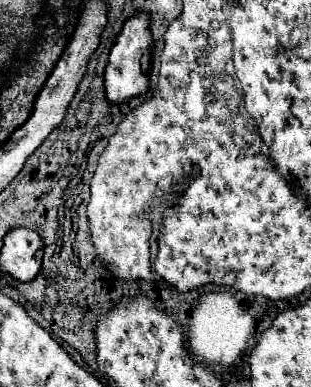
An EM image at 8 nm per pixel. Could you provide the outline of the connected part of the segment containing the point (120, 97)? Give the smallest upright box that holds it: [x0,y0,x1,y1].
[105,12,153,104]

